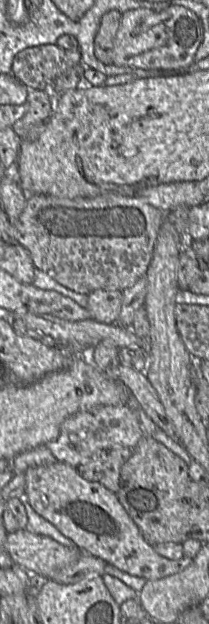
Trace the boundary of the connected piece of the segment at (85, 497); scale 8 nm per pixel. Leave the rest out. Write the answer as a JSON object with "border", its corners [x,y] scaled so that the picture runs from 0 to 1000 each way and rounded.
{"border":[[[268,739],[244,745],[139,750],[115,758],[124,769],[120,801],[211,832],[249,838],[311,861],[330,862],[397,886],[469,893],[512,904],[622,921],[694,929],[756,929],[895,910],[919,894],[813,897],[761,889],[684,861],[675,851],[574,806],[560,792],[517,785],[474,771],[431,772],[392,766],[359,748]]]}

